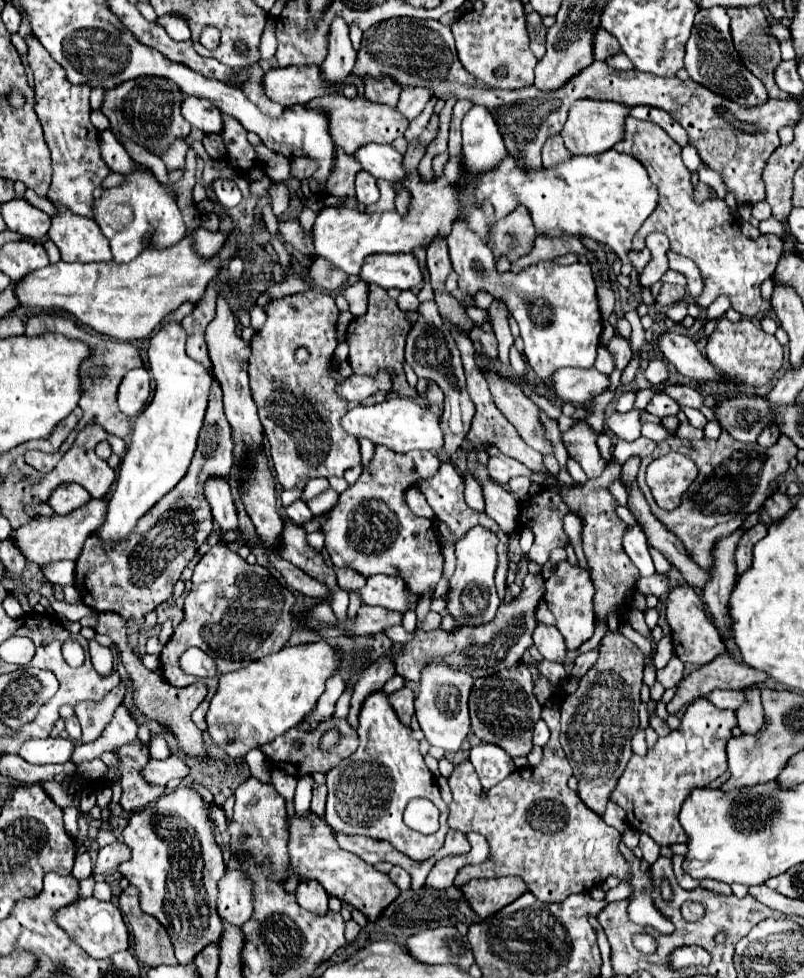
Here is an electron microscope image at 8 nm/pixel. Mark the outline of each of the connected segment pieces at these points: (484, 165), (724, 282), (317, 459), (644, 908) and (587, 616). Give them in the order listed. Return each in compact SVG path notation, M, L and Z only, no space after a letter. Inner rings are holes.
M474 105L464 115L462 137L464 165L474 175L496 167L498 161L506 155L506 147L492 113L480 105Z
M628 117L626 137L616 143L614 149L636 157L660 189L658 209L644 221L642 229L634 235L632 249L640 251L650 231L666 233L670 239L670 249L684 257L690 257L700 269L700 275L704 279L704 291L700 293L700 297L694 299L700 307L708 307L718 295L730 295L732 307L744 317L766 317L772 311L772 305L768 299L762 297L760 285L766 277L774 275L778 257L782 255L782 241L776 235L762 235L760 239L744 237L740 233L738 221L730 213L724 199L716 203L696 203L690 171L680 157L680 145L676 145L668 137L668 133L656 123Z
M306 291L298 295L288 295L282 299L274 299L266 307L266 323L260 331L254 333L250 341L252 355L248 357L248 377L250 377L250 391L252 399L258 407L258 417L262 421L266 439L270 443L270 455L274 461L274 469L278 481L284 489L290 489L298 477L342 477L346 469L360 465L360 447L358 439L350 437L342 429L342 417L348 413L348 401L338 397L336 387L338 381L330 375L330 365L334 359L334 351L338 347L336 339L336 321L338 321L338 307L328 293L322 291ZM298 347L308 349L310 359L306 363L298 363L294 353Z
M620 843L620 853L626 857L628 863L632 863L632 881L630 881L630 885L634 885L634 895L632 895L632 901L630 901L630 907L628 907L630 919L638 925L650 925L650 927L658 929L664 935L672 933L674 925L652 903L652 897L650 897L650 871L646 871L646 873L640 871L640 859L636 859L624 843Z
M568 561L558 563L556 573L544 583L546 603L556 617L556 629L562 633L566 649L574 651L594 635L594 585L582 567L572 567Z

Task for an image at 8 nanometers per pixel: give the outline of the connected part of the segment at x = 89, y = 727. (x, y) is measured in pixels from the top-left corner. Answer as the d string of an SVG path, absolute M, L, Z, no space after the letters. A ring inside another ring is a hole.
M116 685L100 703L82 701L74 707L80 725L82 725L82 741L94 741L102 735L104 727L110 723L114 709L122 703L126 693L126 685Z

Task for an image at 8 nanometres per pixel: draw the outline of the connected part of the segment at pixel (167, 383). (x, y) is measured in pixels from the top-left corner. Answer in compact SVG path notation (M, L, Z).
M180 323L164 325L150 339L148 361L156 379L156 393L150 401L150 407L146 407L132 423L130 447L126 449L120 463L118 485L110 497L108 517L102 527L96 529L96 537L104 543L118 543L124 539L136 527L138 519L150 511L158 499L162 499L178 485L192 461L208 403L208 393L212 387L212 377L206 369L202 369L202 365L186 355L184 341L186 331Z

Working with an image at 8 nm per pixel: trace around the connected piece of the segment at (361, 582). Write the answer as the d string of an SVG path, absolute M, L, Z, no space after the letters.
M336 569L338 587L344 591L360 591L366 585L366 579L354 569Z

